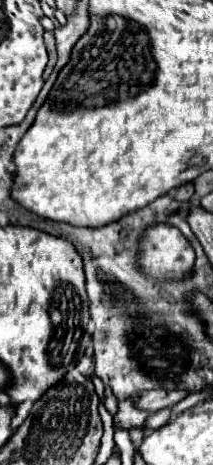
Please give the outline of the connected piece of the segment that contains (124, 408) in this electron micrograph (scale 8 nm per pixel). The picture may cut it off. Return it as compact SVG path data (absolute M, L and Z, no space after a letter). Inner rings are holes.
M132 395L126 401L118 403L118 413L114 415L114 427L122 427L122 429L132 429L132 427L140 427L146 421L146 413L142 413L140 409L134 409L134 399L136 395Z

